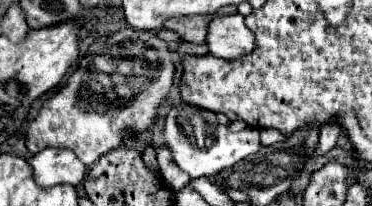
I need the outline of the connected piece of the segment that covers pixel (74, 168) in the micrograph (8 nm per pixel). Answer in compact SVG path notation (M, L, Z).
M45 148L29 160L37 184L43 188L57 184L81 184L87 172L87 166L71 150Z

